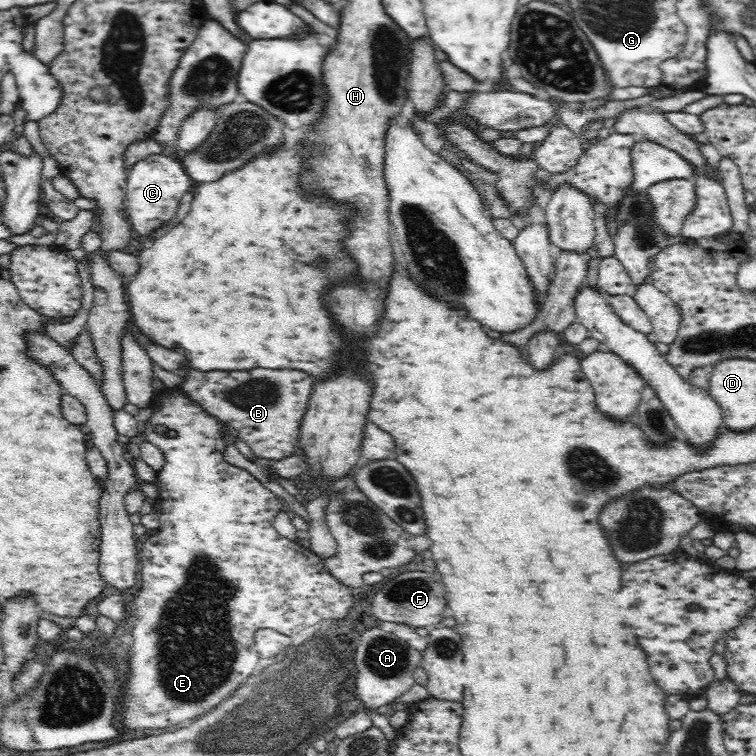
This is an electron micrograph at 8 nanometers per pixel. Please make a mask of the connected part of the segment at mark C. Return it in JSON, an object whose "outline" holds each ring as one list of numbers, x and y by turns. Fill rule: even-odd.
{"outline":[[156,154,135,162,127,171,124,186,124,208,127,222,136,234,146,236,153,231,160,231,169,220,174,218,176,204,187,191,193,191,192,179,180,161]]}

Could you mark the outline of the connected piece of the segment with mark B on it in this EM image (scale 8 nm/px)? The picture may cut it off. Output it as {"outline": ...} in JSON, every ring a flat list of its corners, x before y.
{"outline":[[252,368,252,370,190,370,188,372,188,389,186,380,181,381,179,390,191,399,196,399,200,408,216,417,222,424,234,427,238,436,248,444,250,452,258,458,266,460,278,460,300,452,298,447,299,423,304,416,305,407,308,406,308,396,312,392,313,376,308,376,302,370,282,368,282,370,270,370,270,368]]}

